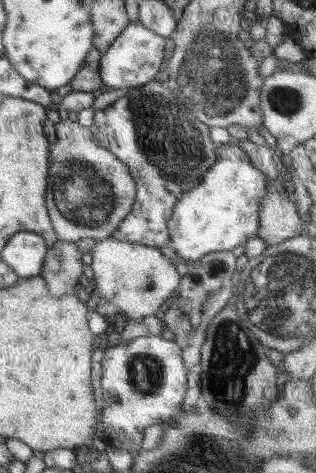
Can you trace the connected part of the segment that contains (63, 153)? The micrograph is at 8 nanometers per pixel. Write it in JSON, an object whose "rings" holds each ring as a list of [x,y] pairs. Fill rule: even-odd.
{"rings":[[[70,120],[56,125],[57,142],[50,146],[46,182],[46,207],[59,240],[75,242],[81,238],[111,238],[121,221],[131,212],[136,182],[128,166],[112,152],[99,146],[89,128]]]}

